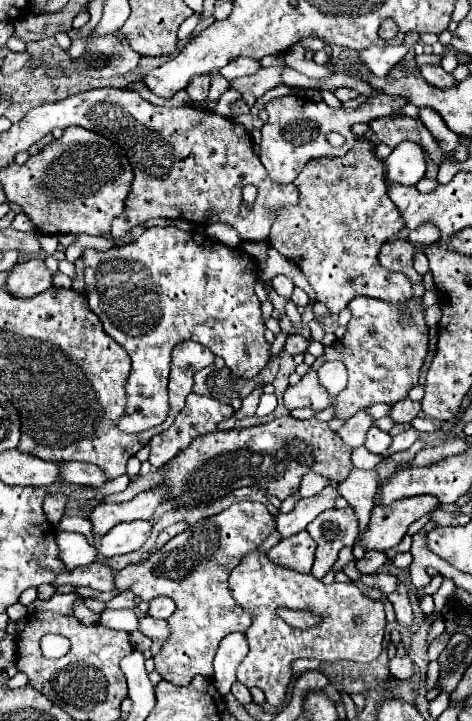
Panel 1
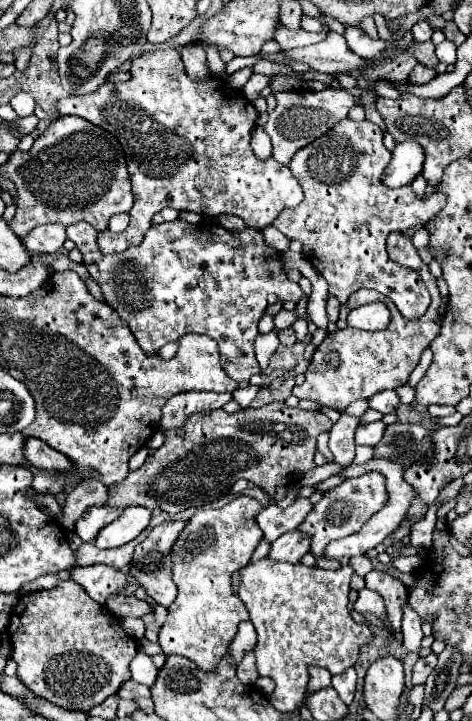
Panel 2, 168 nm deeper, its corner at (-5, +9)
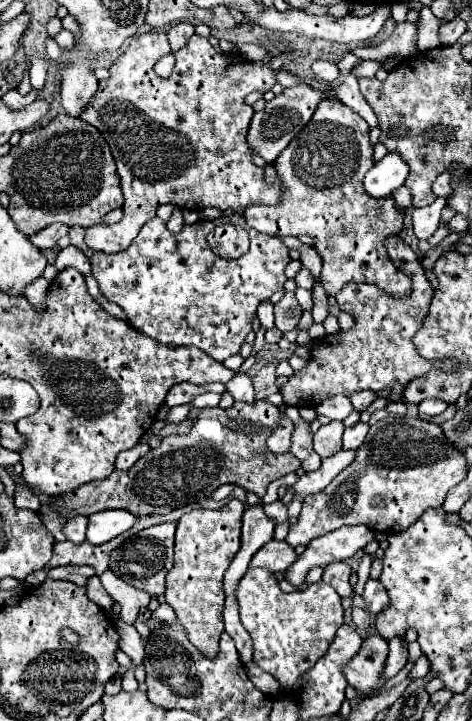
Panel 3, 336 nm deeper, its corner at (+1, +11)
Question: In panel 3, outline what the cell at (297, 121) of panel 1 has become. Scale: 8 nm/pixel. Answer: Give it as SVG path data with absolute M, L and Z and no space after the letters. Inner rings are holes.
M293 86L293 88L285 88L279 96L275 96L271 102L265 104L263 112L255 112L253 120L251 120L251 128L247 134L247 142L249 146L261 156L265 158L267 164L273 164L277 160L277 156L287 148L287 144L303 130L305 124L309 124L311 116L315 114L315 108L319 104L319 100L327 98L325 92L313 90L309 86Z

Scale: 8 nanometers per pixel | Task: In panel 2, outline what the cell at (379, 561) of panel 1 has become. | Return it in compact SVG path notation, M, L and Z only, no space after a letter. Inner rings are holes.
M353 556L351 560L349 560L349 566L355 570L355 574L359 574L359 576L365 576L369 570L373 570L373 564L371 564L371 560L367 558L367 556Z

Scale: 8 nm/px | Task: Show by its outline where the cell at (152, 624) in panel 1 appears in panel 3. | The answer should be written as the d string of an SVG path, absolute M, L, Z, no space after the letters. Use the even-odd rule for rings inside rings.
M93 576L89 582L87 582L87 596L95 602L95 604L99 604L103 610L107 610L107 612L113 612L113 600L111 600L111 596L107 594L107 590L101 586L101 582L99 582L99 578L97 576Z

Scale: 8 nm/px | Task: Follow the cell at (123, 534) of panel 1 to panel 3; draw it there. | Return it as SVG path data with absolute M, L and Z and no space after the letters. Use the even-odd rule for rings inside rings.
M103 510L103 512L91 514L87 524L87 542L95 546L109 542L119 534L127 532L129 528L133 528L135 522L137 518L127 510Z

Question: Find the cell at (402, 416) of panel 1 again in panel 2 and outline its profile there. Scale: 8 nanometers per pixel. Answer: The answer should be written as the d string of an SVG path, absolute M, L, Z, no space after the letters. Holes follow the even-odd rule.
M385 390L385 392L373 394L367 402L369 402L369 408L373 408L381 414L391 414L399 406L399 398L397 398L395 390Z

